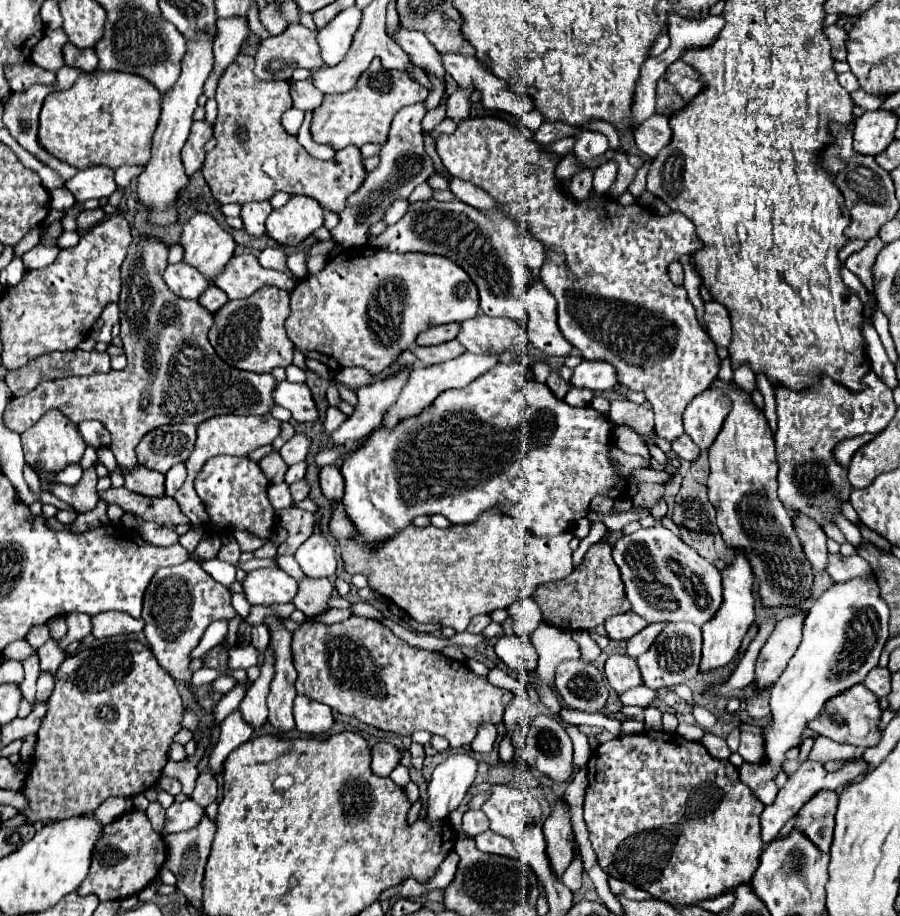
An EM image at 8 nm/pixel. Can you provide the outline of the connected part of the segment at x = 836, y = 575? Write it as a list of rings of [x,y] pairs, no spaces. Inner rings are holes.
[[[828,554],[826,572],[834,578],[834,582],[846,582],[856,576],[866,576],[866,572],[872,572],[872,568],[856,554],[848,558],[842,554]]]

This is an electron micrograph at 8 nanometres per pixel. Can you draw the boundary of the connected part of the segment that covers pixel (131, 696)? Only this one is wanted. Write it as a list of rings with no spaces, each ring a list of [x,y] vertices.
[[[108,640],[102,646],[88,646],[88,648],[80,648],[76,654],[66,656],[66,660],[60,664],[58,674],[56,674],[56,686],[54,692],[50,694],[50,698],[46,700],[46,714],[42,718],[40,730],[38,730],[38,742],[36,742],[36,750],[32,754],[32,766],[30,772],[24,780],[24,786],[20,790],[20,794],[24,794],[28,798],[28,806],[24,810],[20,810],[20,816],[26,816],[28,824],[34,824],[38,820],[48,822],[48,820],[64,820],[70,818],[74,814],[90,814],[94,812],[106,798],[110,796],[136,796],[140,792],[146,792],[152,784],[158,782],[162,768],[168,762],[166,750],[172,744],[174,734],[180,730],[180,720],[182,720],[182,698],[178,694],[176,682],[172,680],[172,676],[158,664],[158,660],[154,658],[154,654],[140,644],[138,640]]]

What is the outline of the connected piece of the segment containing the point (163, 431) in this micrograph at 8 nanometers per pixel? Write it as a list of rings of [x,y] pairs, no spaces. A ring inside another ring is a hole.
[[[174,424],[162,426],[144,436],[136,446],[138,464],[166,474],[174,464],[186,462],[196,442],[196,426]]]

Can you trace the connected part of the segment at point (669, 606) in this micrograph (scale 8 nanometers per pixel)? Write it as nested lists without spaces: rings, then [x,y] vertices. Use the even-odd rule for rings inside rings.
[[[664,526],[642,528],[628,536],[622,536],[614,544],[614,562],[620,568],[622,582],[626,586],[626,598],[632,604],[632,612],[642,616],[648,624],[652,622],[692,622],[702,626],[722,604],[722,582],[720,572],[712,562],[706,562],[694,548],[684,544],[672,530]]]

